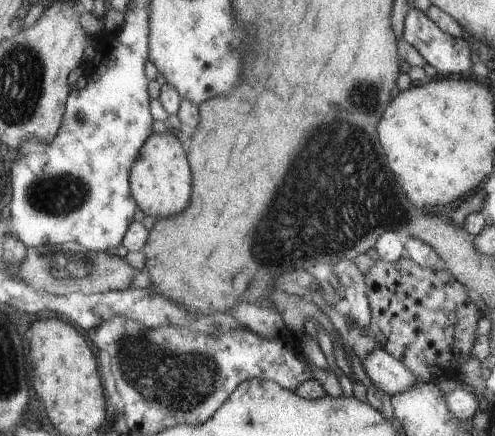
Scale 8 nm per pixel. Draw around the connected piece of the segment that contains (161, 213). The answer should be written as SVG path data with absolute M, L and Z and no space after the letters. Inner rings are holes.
M171 133L151 134L134 162L135 166L131 166L131 194L144 215L154 219L165 218L187 206L191 172L187 166L185 150L175 136L171 136Z

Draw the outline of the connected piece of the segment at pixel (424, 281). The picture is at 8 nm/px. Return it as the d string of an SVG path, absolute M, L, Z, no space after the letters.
M406 257L395 262L377 259L364 274L364 280L371 316L366 332L373 337L376 346L399 360L415 376L417 382L435 385L439 378L453 376L453 366L457 360L463 362L471 356L479 314L473 302L467 298L465 290L461 288L461 283L449 272L423 268Z

